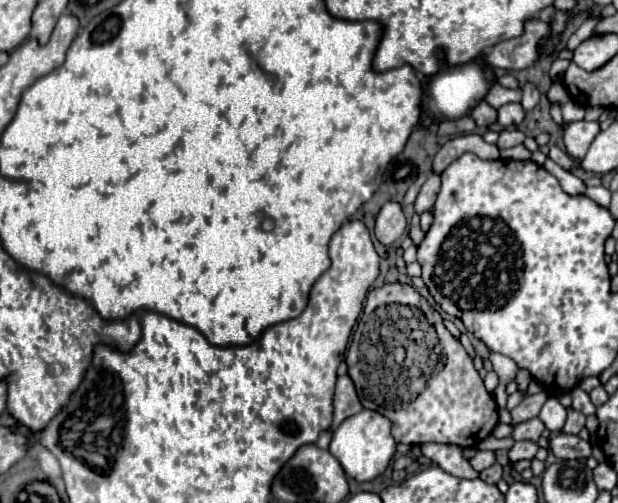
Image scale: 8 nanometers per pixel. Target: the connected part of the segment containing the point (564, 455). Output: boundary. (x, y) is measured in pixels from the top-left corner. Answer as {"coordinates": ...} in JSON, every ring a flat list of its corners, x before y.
{"coordinates":[[556,433,550,439,552,445,552,453,558,459,580,459,580,457,590,457,592,449,588,441,582,441,578,435,570,435,570,433]]}

